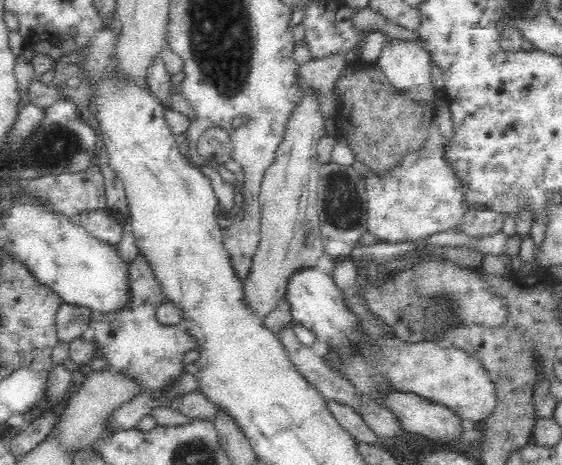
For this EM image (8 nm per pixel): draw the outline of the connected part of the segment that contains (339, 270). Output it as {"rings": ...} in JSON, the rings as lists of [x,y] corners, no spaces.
{"rings":[[[349,256],[336,261],[332,277],[334,277],[336,285],[342,289],[344,297],[348,299],[348,305],[356,311],[356,315],[364,323],[364,331],[372,339],[376,339],[378,346],[374,346],[372,350],[364,350],[364,353],[358,354],[358,358],[350,358],[348,362],[334,356],[329,349],[324,357],[334,361],[334,365],[343,374],[348,375],[355,386],[361,389],[361,392],[372,393],[378,400],[380,400],[380,393],[376,391],[376,382],[388,378],[392,388],[406,390],[406,392],[412,392],[416,396],[446,406],[467,425],[482,425],[497,406],[495,385],[484,369],[484,365],[468,351],[454,345],[444,348],[444,346],[438,346],[438,342],[428,342],[428,340],[412,345],[402,342],[397,337],[387,339],[383,337],[382,329],[376,323],[377,316],[368,310],[366,302],[354,288],[354,281],[358,273],[360,272],[356,261]]]}

